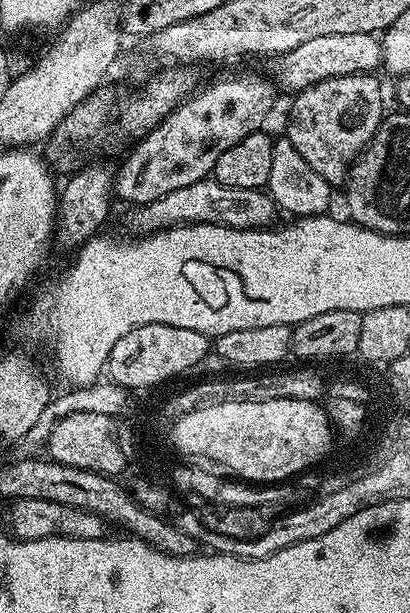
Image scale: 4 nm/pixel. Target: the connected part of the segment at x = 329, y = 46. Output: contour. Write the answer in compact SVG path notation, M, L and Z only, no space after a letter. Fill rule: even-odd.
M373 33L366 34L325 34L323 38L310 38L310 42L302 42L294 46L294 50L284 52L278 57L280 64L280 84L288 94L295 94L304 88L314 86L326 78L338 78L339 76L358 76L361 74L372 74L379 69L382 64L382 44Z

